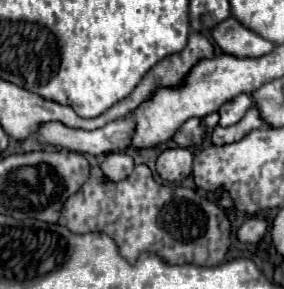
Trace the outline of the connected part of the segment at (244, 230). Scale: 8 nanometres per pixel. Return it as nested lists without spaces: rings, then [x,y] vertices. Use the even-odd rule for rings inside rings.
[[[260,216],[248,218],[240,228],[238,228],[238,238],[240,242],[258,242],[266,234],[268,222]]]

